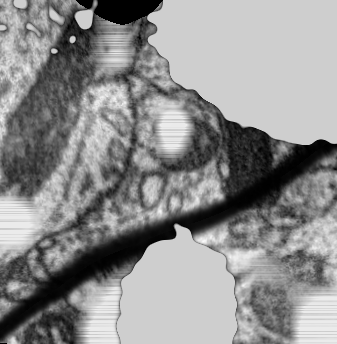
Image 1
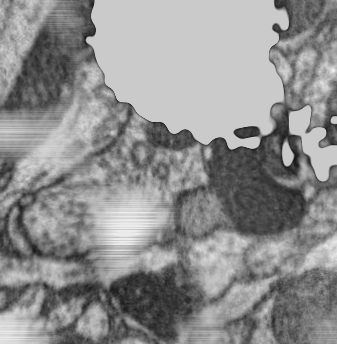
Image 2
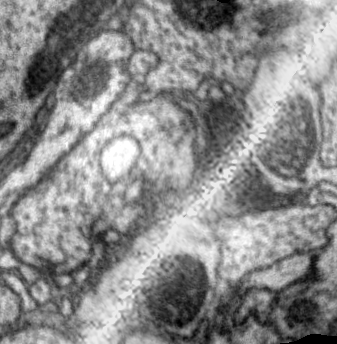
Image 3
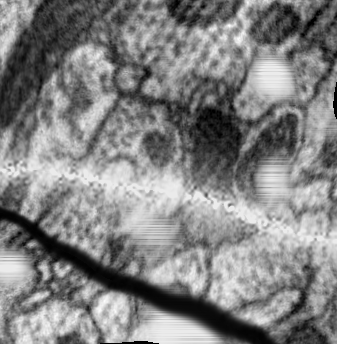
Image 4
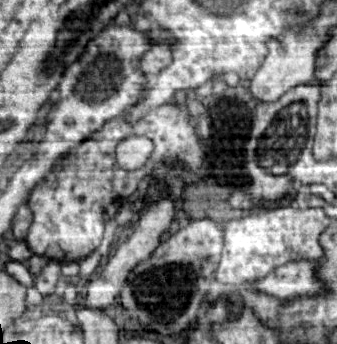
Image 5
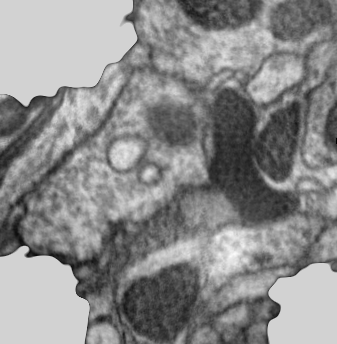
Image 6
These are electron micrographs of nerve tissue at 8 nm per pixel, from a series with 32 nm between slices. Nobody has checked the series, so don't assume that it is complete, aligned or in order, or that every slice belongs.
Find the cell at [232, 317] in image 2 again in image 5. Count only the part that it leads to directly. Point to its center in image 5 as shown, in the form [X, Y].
[296, 280]

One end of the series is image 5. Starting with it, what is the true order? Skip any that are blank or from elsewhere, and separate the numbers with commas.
5, 3, 4, 6, 1, 2

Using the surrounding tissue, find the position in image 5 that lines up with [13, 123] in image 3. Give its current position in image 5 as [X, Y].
[15, 118]

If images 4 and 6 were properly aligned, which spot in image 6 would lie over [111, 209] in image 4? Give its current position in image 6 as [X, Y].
[103, 189]

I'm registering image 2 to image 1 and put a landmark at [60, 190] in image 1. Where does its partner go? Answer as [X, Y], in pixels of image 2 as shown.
[45, 156]

